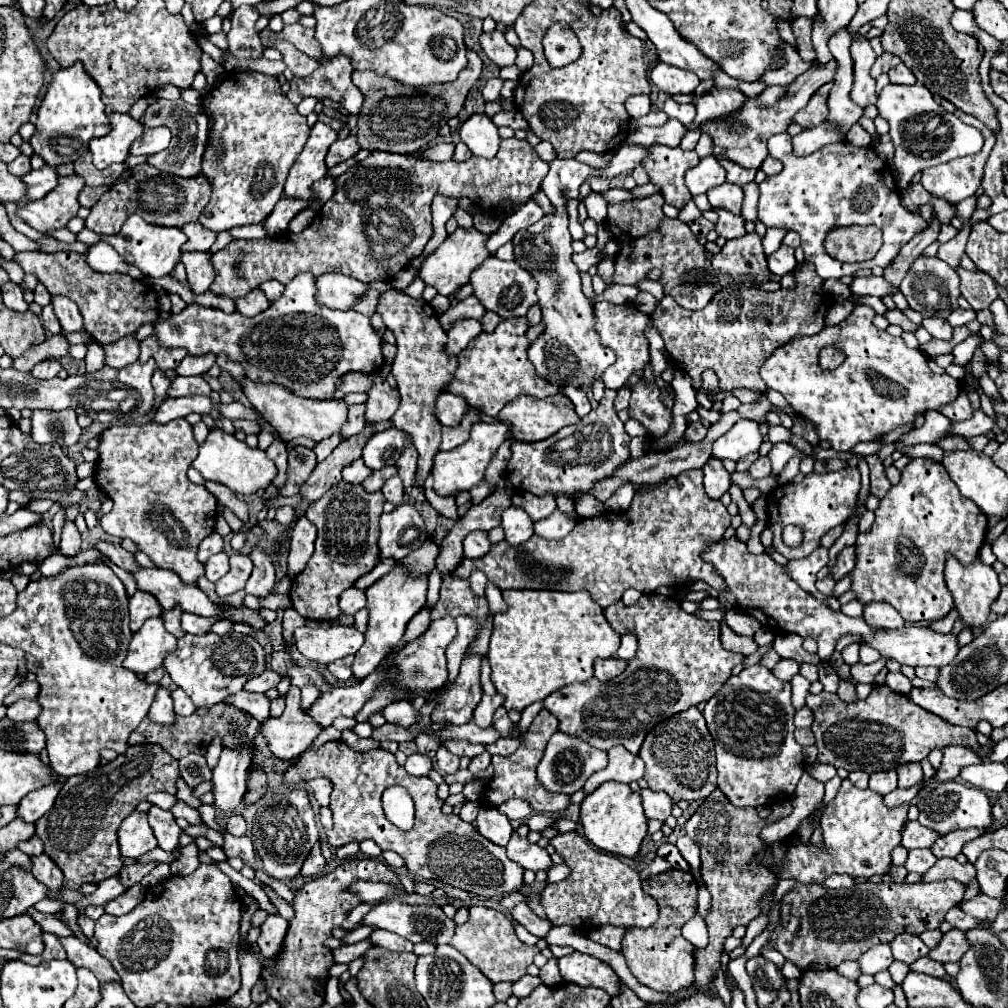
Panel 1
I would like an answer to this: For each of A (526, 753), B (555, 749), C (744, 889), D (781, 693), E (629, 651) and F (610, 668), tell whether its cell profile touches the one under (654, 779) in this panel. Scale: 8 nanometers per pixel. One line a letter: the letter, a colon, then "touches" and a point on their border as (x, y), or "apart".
A: apart
B: apart
C: touches (708, 796)
D: touches (714, 748)
E: apart
F: apart

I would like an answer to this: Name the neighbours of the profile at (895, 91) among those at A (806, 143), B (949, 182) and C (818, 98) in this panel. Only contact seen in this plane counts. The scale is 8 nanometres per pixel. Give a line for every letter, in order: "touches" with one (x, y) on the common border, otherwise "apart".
A: apart
B: touches (965, 155)
C: apart

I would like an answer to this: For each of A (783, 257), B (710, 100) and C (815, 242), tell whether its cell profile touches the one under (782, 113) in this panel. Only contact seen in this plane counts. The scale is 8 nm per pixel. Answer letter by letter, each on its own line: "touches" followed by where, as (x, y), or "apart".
A: apart
B: touches (726, 116)
C: touches (770, 138)

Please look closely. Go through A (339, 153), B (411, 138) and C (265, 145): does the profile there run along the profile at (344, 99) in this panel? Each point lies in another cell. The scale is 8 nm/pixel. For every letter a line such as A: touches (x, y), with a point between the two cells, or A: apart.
A: apart
B: touches (359, 90)
C: touches (290, 100)

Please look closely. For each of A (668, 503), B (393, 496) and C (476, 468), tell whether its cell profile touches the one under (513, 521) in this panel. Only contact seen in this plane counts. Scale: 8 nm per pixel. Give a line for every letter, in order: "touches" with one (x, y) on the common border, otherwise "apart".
A: touches (517, 545)
B: apart
C: apart

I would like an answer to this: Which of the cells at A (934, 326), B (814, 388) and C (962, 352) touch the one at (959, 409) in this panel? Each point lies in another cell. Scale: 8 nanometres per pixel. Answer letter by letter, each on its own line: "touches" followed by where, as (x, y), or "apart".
A: apart
B: touches (950, 402)
C: apart

